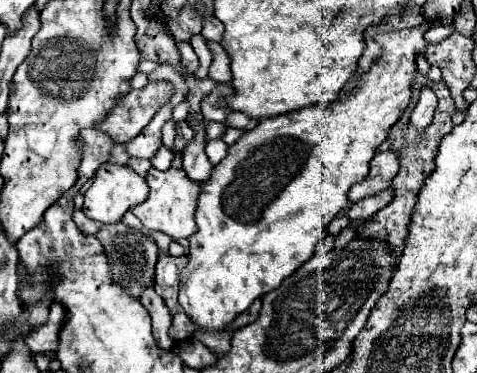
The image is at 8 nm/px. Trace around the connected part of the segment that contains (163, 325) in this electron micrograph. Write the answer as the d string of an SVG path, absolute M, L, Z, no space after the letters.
M145 290L141 294L141 302L143 306L147 308L149 316L151 316L151 322L153 322L153 336L155 336L155 342L163 348L163 350L171 350L173 348L173 342L167 334L169 326L171 326L171 312L167 308L167 304L163 302L163 298L159 298L155 294L155 290Z

